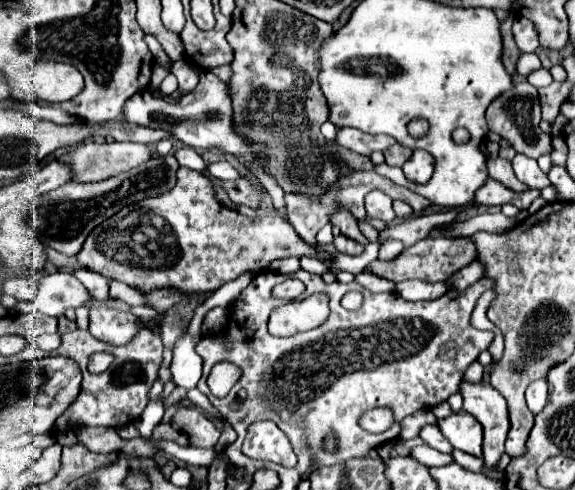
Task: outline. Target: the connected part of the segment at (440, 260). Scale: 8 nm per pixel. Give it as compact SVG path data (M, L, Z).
M459 236L459 238L425 238L419 240L415 246L405 248L393 262L371 262L365 272L371 272L375 276L385 278L391 282L401 280L420 279L423 282L447 282L450 276L458 270L471 264L475 260L475 244L471 244L471 236Z

